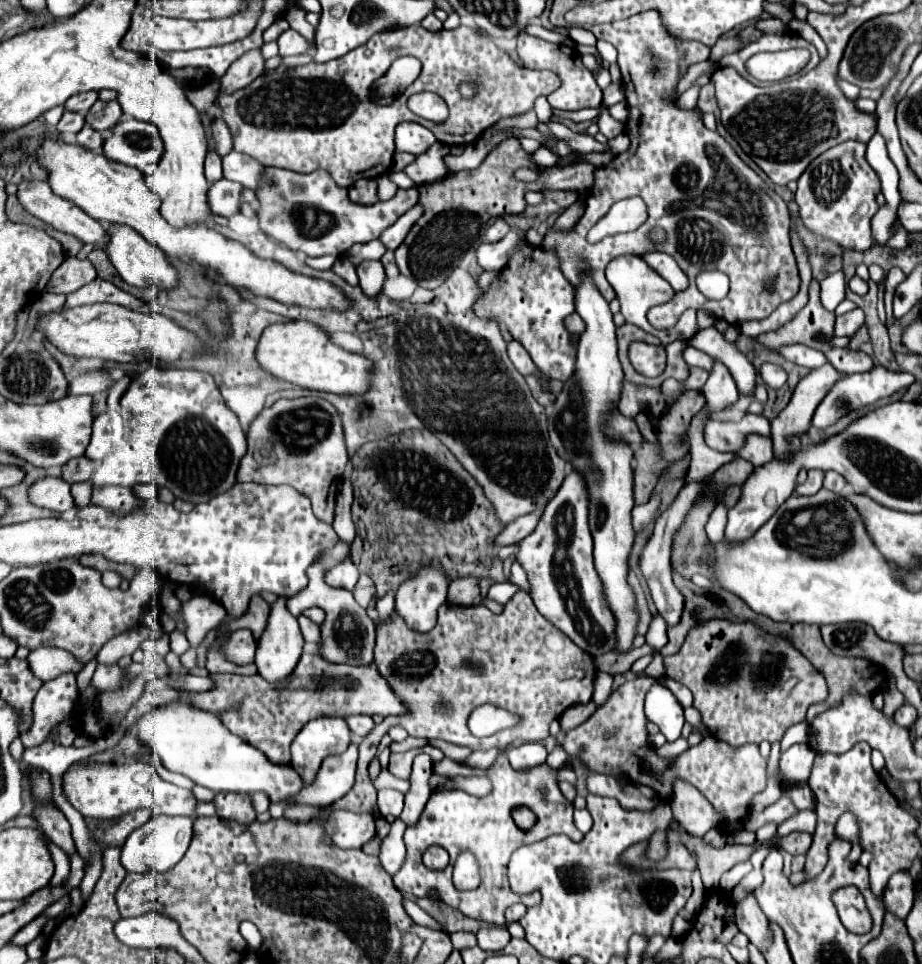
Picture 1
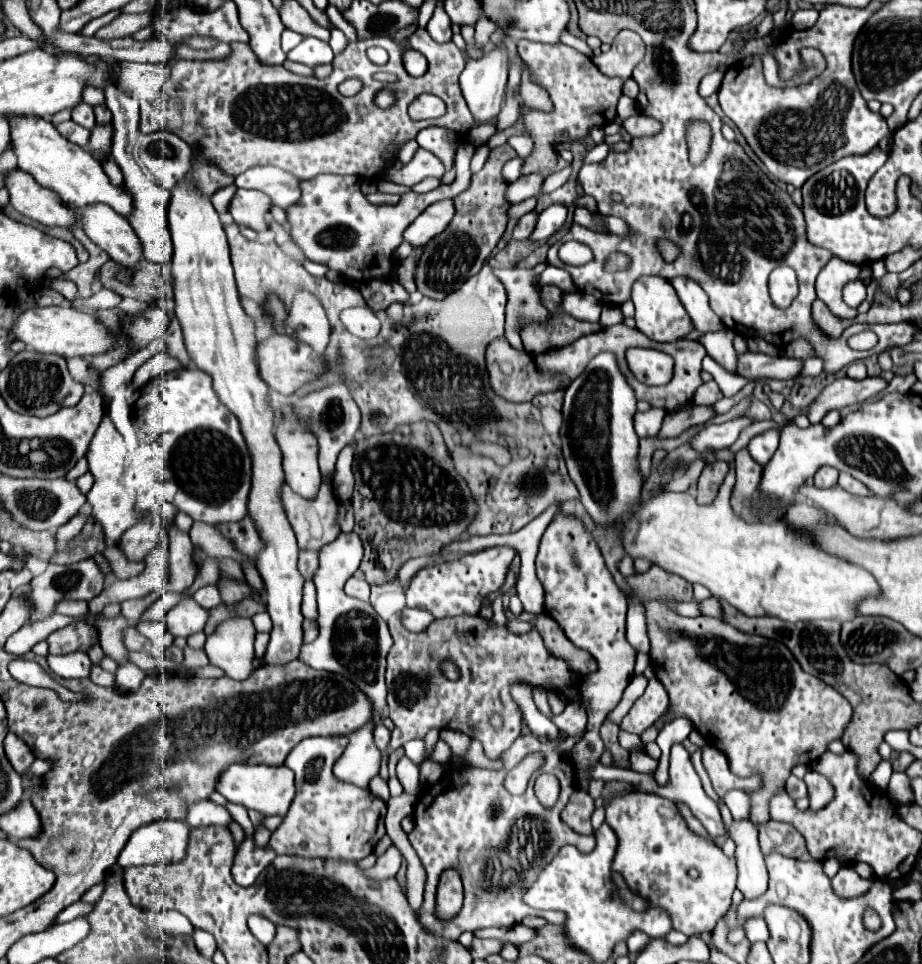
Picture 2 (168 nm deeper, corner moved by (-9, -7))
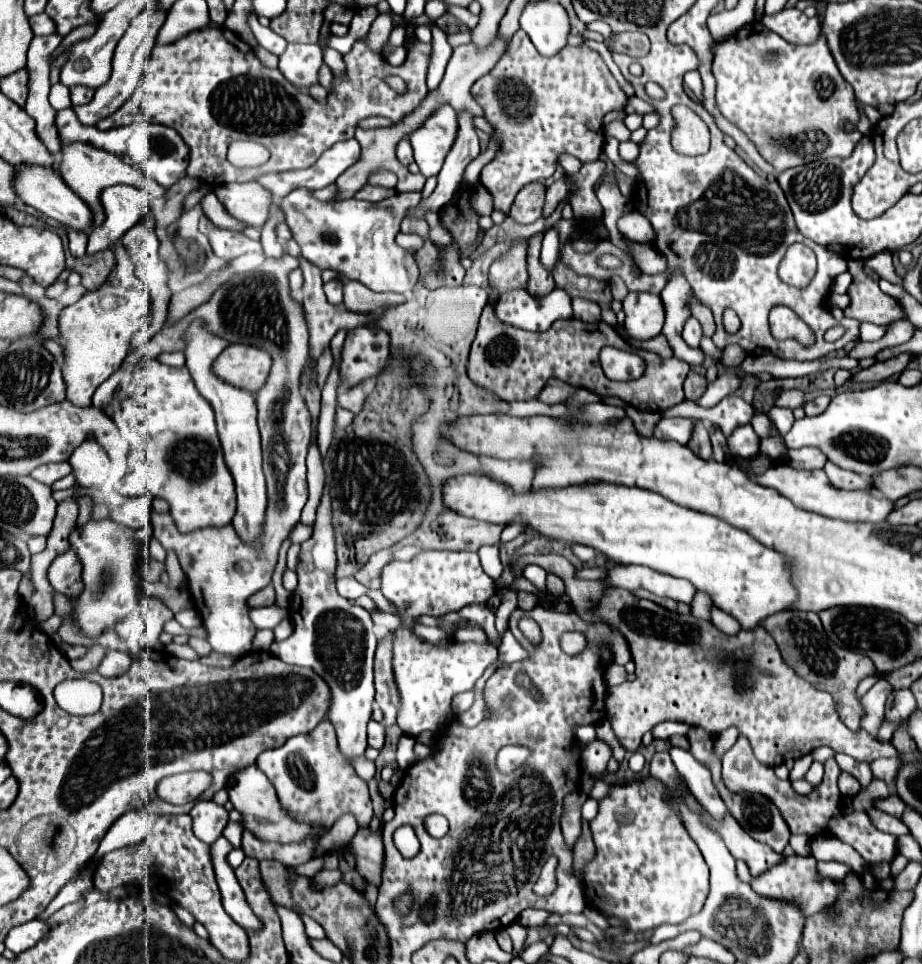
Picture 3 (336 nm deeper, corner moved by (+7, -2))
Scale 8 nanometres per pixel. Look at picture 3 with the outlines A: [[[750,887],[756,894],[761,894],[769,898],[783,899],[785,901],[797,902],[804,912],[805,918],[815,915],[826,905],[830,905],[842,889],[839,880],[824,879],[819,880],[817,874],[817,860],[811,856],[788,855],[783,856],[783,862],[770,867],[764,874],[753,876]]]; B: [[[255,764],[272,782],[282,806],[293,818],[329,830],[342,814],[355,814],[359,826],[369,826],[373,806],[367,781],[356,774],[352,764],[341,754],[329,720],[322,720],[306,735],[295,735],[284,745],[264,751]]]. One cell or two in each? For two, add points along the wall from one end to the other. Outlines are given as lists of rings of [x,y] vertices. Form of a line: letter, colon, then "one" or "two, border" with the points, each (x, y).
A: one
B: one

